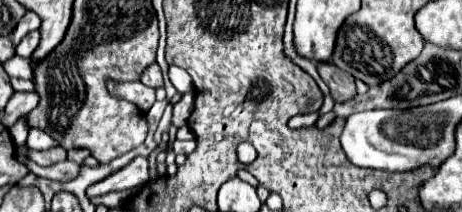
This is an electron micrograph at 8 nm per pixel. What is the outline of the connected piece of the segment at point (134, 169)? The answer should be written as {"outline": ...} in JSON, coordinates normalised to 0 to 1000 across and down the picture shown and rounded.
{"outline":[[[297,736],[284,774],[275,774],[258,811],[240,821],[227,849],[219,849],[219,858],[201,868],[197,887],[188,887],[188,925],[219,925],[219,915],[232,915],[232,906],[275,896],[275,887],[292,887],[301,868],[314,868],[323,849],[318,802],[323,802],[318,741]]]}

